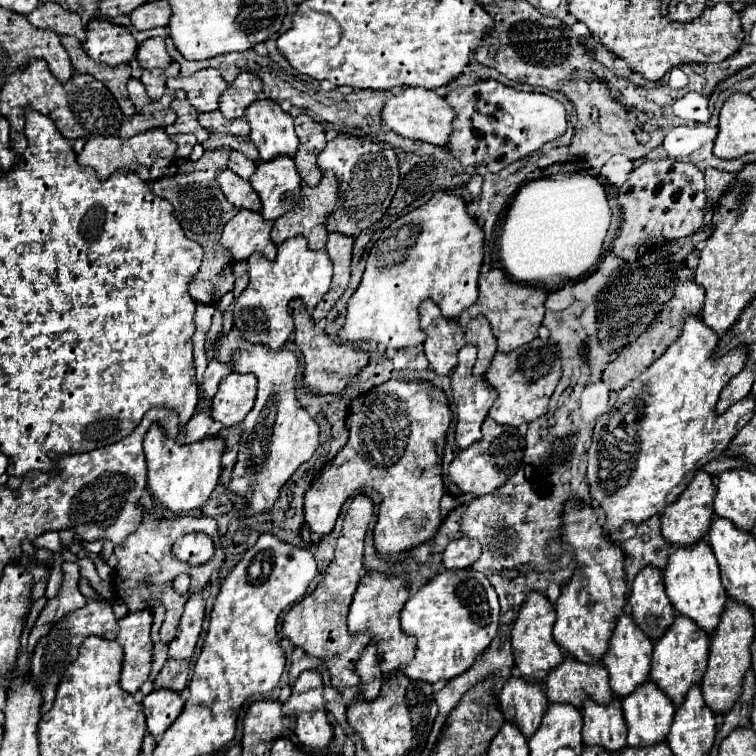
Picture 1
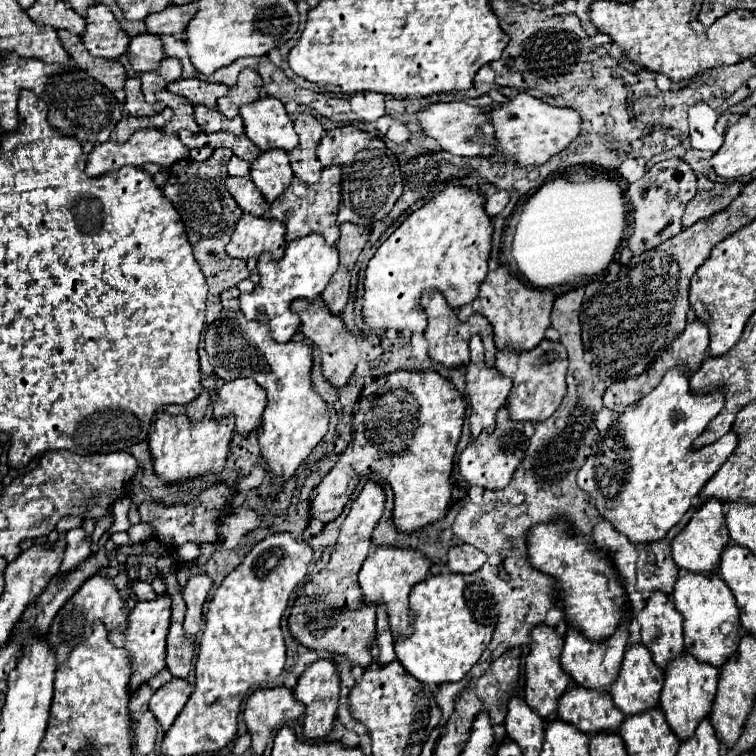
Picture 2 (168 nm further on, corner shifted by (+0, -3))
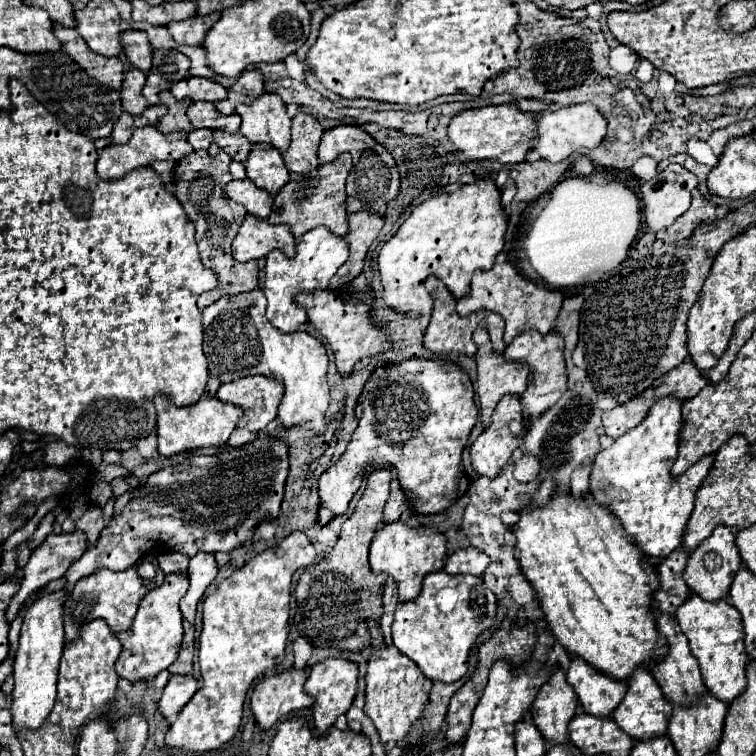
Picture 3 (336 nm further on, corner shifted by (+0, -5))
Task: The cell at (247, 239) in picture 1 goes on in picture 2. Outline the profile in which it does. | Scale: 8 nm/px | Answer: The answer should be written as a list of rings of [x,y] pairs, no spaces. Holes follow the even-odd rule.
[[[244,213],[236,223],[226,251],[228,255],[238,259],[250,259],[258,257],[264,251],[270,251],[274,259],[280,259],[284,255],[284,231],[284,223],[276,219]]]

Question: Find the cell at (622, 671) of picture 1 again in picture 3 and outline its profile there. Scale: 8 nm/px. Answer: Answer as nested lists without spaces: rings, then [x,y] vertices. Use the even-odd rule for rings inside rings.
[[[636,669],[636,673],[632,675],[632,679],[628,681],[628,693],[624,697],[624,701],[616,707],[612,719],[616,721],[616,725],[628,733],[634,741],[648,741],[654,735],[666,735],[668,731],[668,721],[672,717],[672,703],[664,697],[662,689],[658,687],[658,683],[654,681],[654,677],[650,675],[650,671],[646,669]]]

